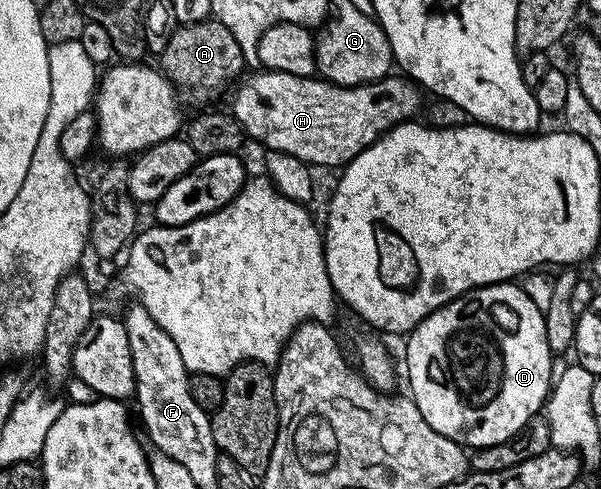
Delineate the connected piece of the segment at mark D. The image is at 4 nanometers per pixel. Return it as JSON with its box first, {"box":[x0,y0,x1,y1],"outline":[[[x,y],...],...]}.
{"box":[406,284,553,450],"outline":[[[518,284],[482,285],[479,289],[471,289],[469,292],[461,294],[457,299],[445,303],[437,311],[433,311],[428,317],[421,319],[419,326],[411,330],[406,341],[407,385],[411,388],[409,390],[411,400],[415,402],[417,411],[421,411],[421,415],[425,415],[425,423],[429,423],[429,427],[433,427],[433,431],[453,439],[459,445],[477,450],[484,449],[485,446],[493,443],[501,443],[512,437],[517,430],[524,429],[528,421],[544,408],[552,388],[550,363],[553,354],[549,347],[549,339],[545,339],[543,311],[537,308],[536,304],[529,299],[529,295]]]}

